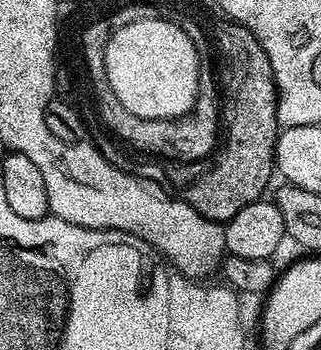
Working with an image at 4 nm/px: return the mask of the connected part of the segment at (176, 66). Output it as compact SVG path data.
M172 24L166 26L136 26L125 28L115 37L114 44L108 46L107 82L123 103L124 109L144 120L174 120L194 110L197 102L198 56L188 34L175 29Z

